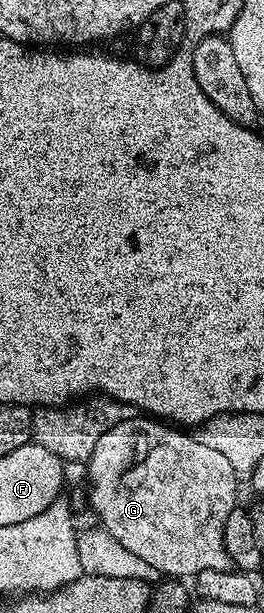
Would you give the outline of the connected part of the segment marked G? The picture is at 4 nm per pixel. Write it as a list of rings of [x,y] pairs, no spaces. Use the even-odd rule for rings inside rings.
[[[133,417],[114,425],[114,429],[110,429],[102,435],[98,445],[94,447],[94,453],[86,460],[88,483],[92,486],[92,511],[100,518],[99,526],[107,531],[109,537],[114,541],[118,541],[118,545],[122,545],[122,549],[134,553],[134,557],[142,557],[142,561],[146,561],[146,565],[150,565],[153,572],[160,574],[161,571],[161,576],[164,577],[195,577],[206,569],[233,570],[230,553],[226,553],[226,545],[222,541],[222,531],[226,529],[226,517],[238,506],[238,499],[236,499],[238,476],[236,471],[230,469],[230,461],[226,461],[226,456],[216,452],[215,449],[210,449],[210,445],[202,445],[202,441],[198,441],[195,434],[189,433],[187,435],[184,432],[187,430],[176,425],[169,425],[156,417],[144,418],[148,419]]]

